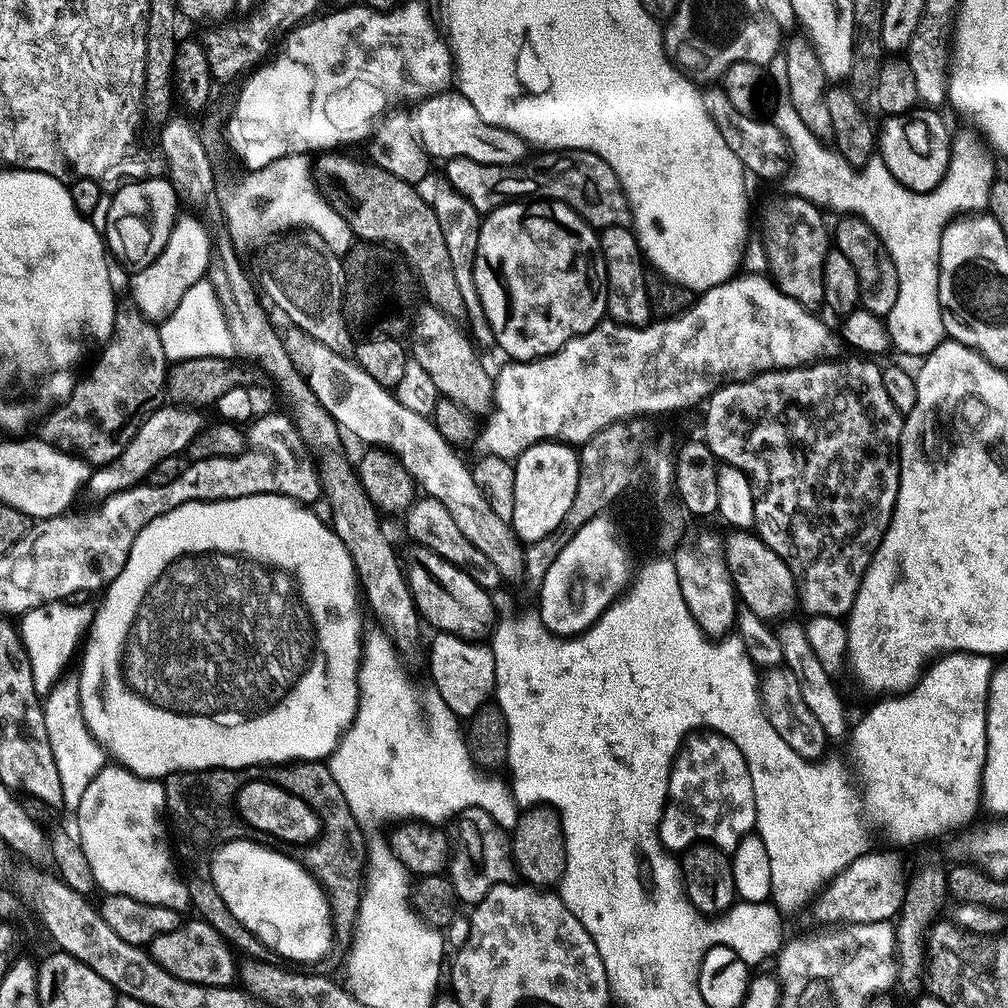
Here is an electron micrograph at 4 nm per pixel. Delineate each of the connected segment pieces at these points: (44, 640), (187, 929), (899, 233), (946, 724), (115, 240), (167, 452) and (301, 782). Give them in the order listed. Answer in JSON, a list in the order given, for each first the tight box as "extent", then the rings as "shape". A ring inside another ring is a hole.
[{"extent":[18,600,93,698],"shape":[[[55,600],[52,604],[43,604],[23,613],[19,617],[20,624],[18,620],[20,640],[27,651],[34,677],[34,690],[41,698],[48,695],[53,685],[63,676],[70,658],[75,650],[77,653],[92,627],[93,605],[72,603],[76,602]]]},{"extent":[150,918,238,987],"shape":[[[201,918],[181,922],[178,930],[170,930],[170,934],[158,934],[150,945],[150,958],[162,966],[174,978],[201,984],[204,987],[229,987],[238,976],[238,960],[232,957],[233,949],[220,936],[218,930]]]},{"extent":[770,102,998,358],"shape":[[[781,102],[773,110],[772,116],[770,115],[770,123],[788,142],[790,171],[786,176],[787,191],[821,209],[837,208],[837,213],[861,216],[874,230],[874,234],[878,234],[882,246],[886,246],[894,262],[894,270],[898,270],[898,299],[894,301],[894,310],[890,310],[890,314],[886,317],[891,347],[893,349],[896,347],[898,351],[905,352],[908,356],[916,356],[915,358],[923,358],[931,354],[946,338],[944,310],[938,298],[938,266],[942,234],[946,226],[957,217],[980,214],[987,209],[992,182],[998,176],[996,164],[991,160],[993,157],[989,151],[980,148],[981,141],[975,135],[972,137],[964,132],[955,133],[952,141],[952,156],[948,159],[948,169],[942,182],[938,182],[938,186],[934,186],[934,190],[929,192],[915,192],[898,183],[894,174],[890,174],[890,170],[886,170],[886,166],[878,158],[870,159],[859,166],[846,162],[846,158],[842,158],[840,152],[826,146],[825,141],[819,140],[817,136],[810,134],[810,130],[806,130],[806,126],[802,126],[802,118],[794,111],[792,104]]]},{"extent":[746,652,994,913],"shape":[[[949,652],[937,659],[925,671],[924,675],[917,680],[913,688],[908,689],[906,694],[892,694],[881,704],[876,704],[860,721],[853,723],[850,728],[852,736],[852,768],[856,771],[856,780],[860,783],[860,792],[856,789],[854,781],[848,777],[844,764],[840,760],[828,760],[821,758],[808,760],[800,757],[795,752],[788,752],[787,744],[768,744],[764,752],[756,752],[760,760],[752,760],[752,748],[748,748],[746,766],[750,770],[750,782],[754,782],[754,806],[756,807],[755,829],[766,844],[766,851],[770,856],[771,869],[771,903],[780,909],[781,913],[796,912],[803,904],[808,904],[817,899],[818,894],[823,893],[833,879],[840,872],[844,872],[859,856],[869,851],[872,840],[872,824],[881,828],[896,844],[916,844],[919,840],[932,840],[943,832],[952,832],[963,824],[971,825],[976,811],[982,808],[982,785],[984,783],[984,763],[986,762],[986,750],[988,749],[988,735],[986,734],[986,722],[988,721],[988,687],[994,664],[989,657],[979,656],[976,652]]]},{"extent":[106,178,178,270],"shape":[[[166,178],[150,180],[134,180],[131,184],[123,184],[111,193],[112,201],[108,204],[108,220],[112,229],[106,232],[106,248],[113,257],[133,264],[139,270],[150,266],[154,258],[166,246],[172,227],[178,222],[176,208],[178,201],[172,183]]]},{"extent":[87,402,201,498],"shape":[[[172,402],[157,408],[144,419],[138,434],[134,434],[134,438],[126,446],[126,450],[122,450],[117,460],[97,467],[89,475],[87,491],[92,491],[94,495],[100,496],[99,498],[107,498],[115,492],[125,492],[128,488],[134,488],[137,484],[147,481],[152,475],[154,466],[158,466],[162,458],[181,455],[195,436],[201,433],[200,416],[201,413],[197,409],[177,406]]]},{"extent":[271,760,368,950],"shape":[[[297,760],[283,766],[271,769],[271,779],[279,787],[290,794],[302,798],[320,817],[320,835],[315,842],[319,848],[312,847],[312,856],[304,865],[308,871],[316,868],[320,872],[316,879],[324,889],[331,908],[332,935],[335,947],[347,950],[352,946],[352,937],[356,926],[356,914],[360,911],[360,899],[364,893],[364,877],[366,875],[366,861],[368,859],[368,845],[366,832],[360,829],[361,821],[350,810],[334,774],[328,769],[324,760]]]}]

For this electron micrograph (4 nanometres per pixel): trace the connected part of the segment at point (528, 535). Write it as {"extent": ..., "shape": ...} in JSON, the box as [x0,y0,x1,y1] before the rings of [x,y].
{"extent":[510,440,580,545],"shape":[[[543,440],[527,448],[514,463],[514,514],[510,523],[517,538],[529,545],[538,542],[538,538],[546,538],[562,522],[566,510],[570,510],[570,502],[574,502],[578,490],[580,458],[573,445]]]}

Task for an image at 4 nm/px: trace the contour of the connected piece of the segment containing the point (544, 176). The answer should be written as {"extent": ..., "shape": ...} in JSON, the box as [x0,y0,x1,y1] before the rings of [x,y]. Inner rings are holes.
{"extent":[444,148,632,230],"shape":[[[581,148],[547,151],[541,156],[533,155],[511,166],[483,164],[470,158],[454,158],[445,163],[444,176],[481,214],[491,212],[505,203],[506,198],[543,198],[570,206],[588,225],[597,230],[610,226],[626,228],[631,225],[632,214],[626,194],[615,177],[614,170],[610,170],[610,166],[606,166],[606,162],[598,158],[598,154]]]}

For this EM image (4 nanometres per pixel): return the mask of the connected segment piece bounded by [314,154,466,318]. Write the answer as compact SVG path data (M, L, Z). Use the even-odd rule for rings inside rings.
M338 154L317 155L314 160L314 176L324 195L331 200L332 207L344 213L344 219L352 227L353 237L364 242L384 242L387 236L392 236L391 247L416 267L416 272L420 275L420 284L424 287L426 298L424 300L446 316L463 317L466 311L462 293L458 290L458 282L454 278L454 266L450 266L450 254L446 250L446 238L442 234L442 226L438 226L438 218L434 210L422 199L413 185L412 188L408 185L411 183L405 177L390 174L367 159L355 160L352 156L336 155Z

